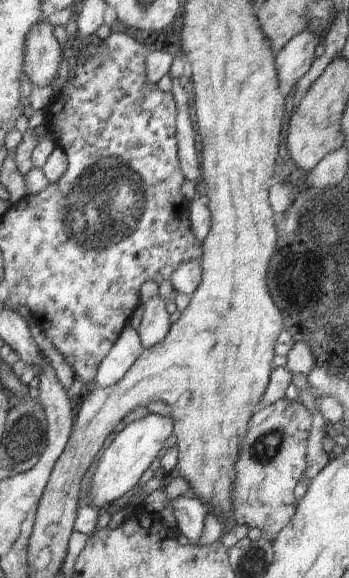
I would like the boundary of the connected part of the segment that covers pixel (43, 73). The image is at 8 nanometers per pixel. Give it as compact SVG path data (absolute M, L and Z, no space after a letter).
M48 21L37 22L24 41L23 72L31 83L40 88L51 84L63 59L60 42L52 30L53 26Z

